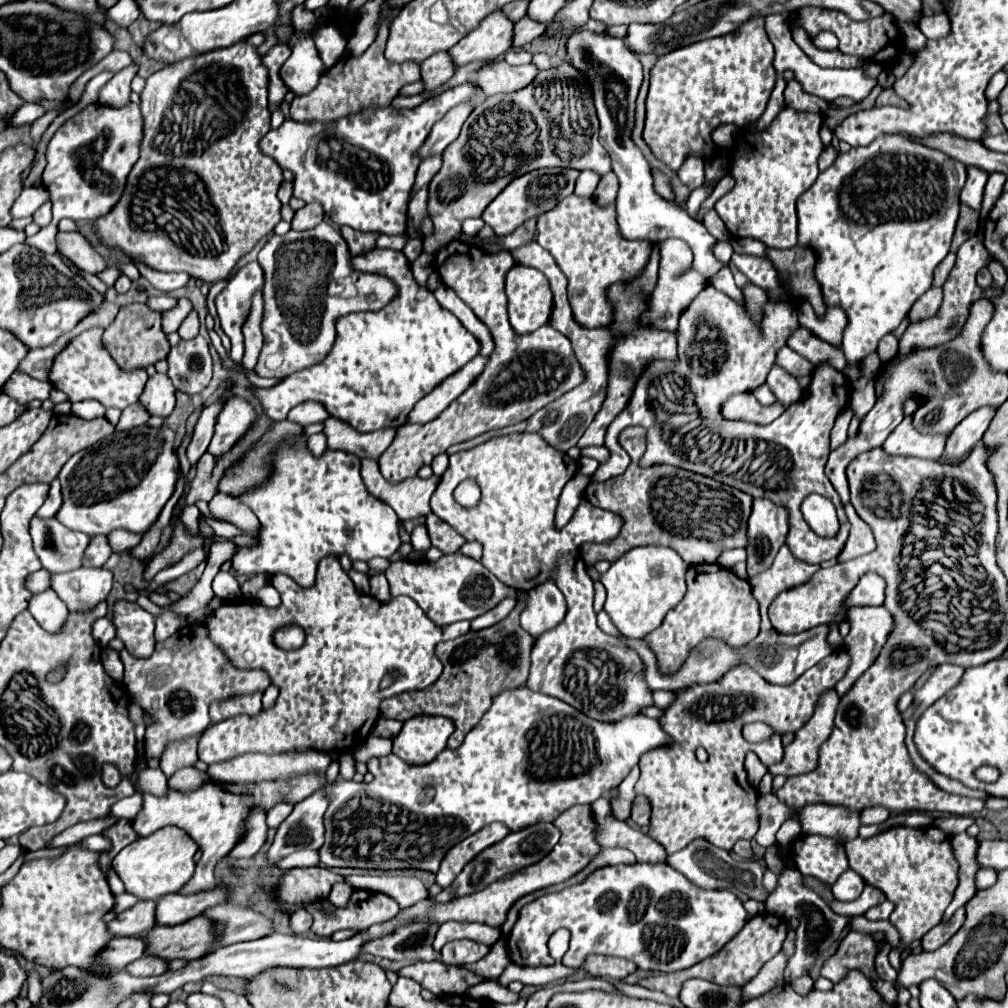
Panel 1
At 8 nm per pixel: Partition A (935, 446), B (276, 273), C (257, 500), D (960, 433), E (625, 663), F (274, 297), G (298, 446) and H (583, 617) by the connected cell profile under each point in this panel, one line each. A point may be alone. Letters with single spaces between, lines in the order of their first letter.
A
B F
C G
D
E H

